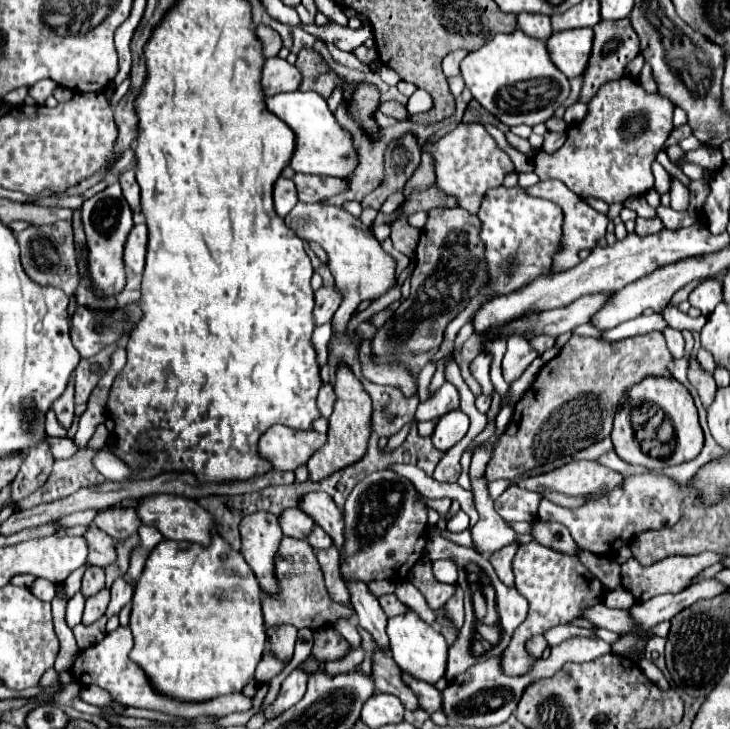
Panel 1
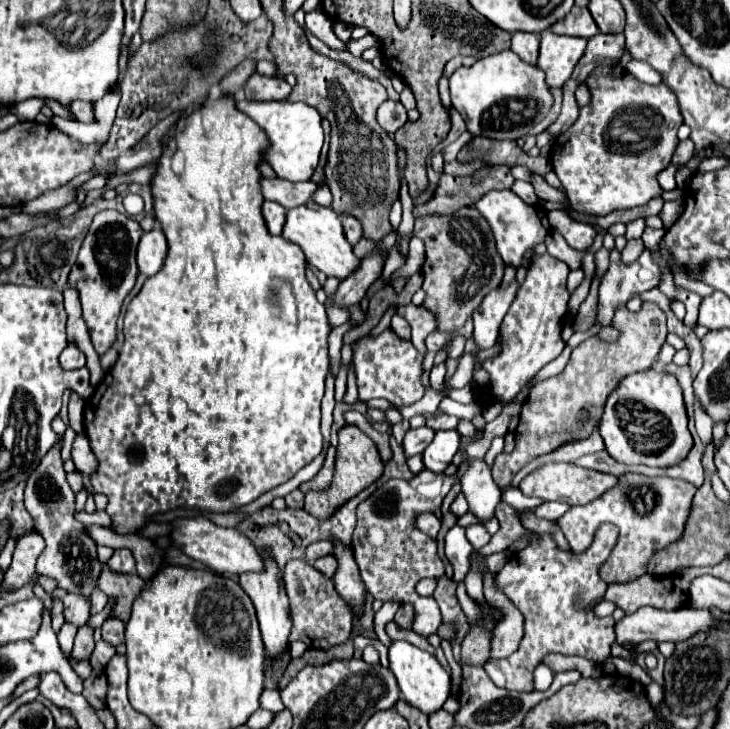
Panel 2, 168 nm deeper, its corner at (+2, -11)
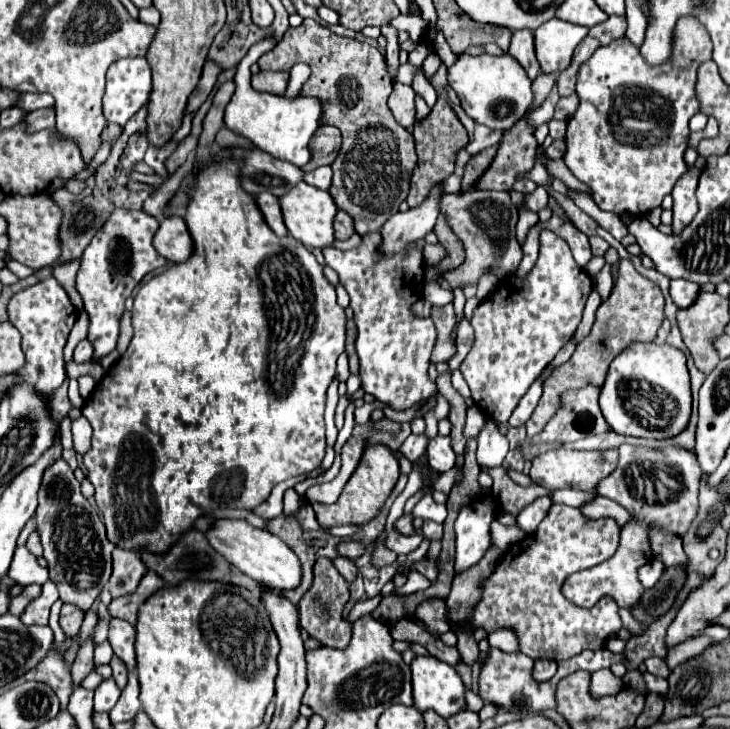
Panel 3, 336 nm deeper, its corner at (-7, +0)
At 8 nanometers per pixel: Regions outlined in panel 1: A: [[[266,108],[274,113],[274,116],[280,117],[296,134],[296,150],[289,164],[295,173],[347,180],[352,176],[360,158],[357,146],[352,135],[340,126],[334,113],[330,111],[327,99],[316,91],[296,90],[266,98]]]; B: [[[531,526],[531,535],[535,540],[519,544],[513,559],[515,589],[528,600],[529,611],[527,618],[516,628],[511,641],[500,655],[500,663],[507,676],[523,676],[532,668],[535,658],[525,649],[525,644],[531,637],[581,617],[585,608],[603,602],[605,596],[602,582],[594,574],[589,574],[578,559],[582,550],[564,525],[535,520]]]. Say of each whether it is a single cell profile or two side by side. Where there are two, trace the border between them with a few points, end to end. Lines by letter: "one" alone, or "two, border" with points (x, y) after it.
A: one
B: two, border (534, 540), (557, 552), (577, 556)

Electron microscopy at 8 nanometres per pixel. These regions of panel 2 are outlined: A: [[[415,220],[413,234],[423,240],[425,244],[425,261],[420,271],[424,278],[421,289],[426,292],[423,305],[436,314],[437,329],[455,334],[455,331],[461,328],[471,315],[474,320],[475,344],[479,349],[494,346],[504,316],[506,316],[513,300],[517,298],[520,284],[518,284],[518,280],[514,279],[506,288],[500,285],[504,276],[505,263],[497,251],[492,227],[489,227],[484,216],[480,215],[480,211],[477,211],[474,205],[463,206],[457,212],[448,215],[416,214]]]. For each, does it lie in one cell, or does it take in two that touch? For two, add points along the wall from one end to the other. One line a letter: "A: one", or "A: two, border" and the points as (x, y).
A: two, border (499, 285), (483, 298), (471, 314)

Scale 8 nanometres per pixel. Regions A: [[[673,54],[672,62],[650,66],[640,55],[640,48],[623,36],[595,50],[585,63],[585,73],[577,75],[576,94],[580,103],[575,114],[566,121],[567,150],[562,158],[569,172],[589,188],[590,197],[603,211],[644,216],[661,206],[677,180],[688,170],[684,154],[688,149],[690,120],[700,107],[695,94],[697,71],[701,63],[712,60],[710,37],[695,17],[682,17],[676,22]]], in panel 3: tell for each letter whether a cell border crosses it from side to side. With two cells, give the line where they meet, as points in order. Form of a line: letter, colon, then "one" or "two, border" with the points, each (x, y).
A: one

